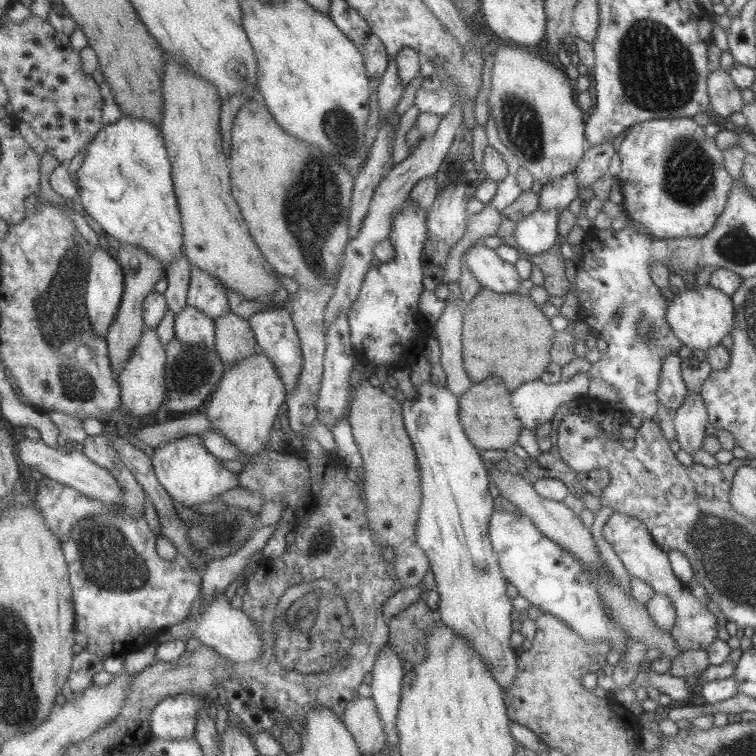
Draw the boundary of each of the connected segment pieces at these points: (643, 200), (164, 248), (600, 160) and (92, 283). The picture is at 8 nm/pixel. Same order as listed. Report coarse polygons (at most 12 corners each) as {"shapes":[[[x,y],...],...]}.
{"shapes":[[[692,118],[631,125],[622,208],[658,239],[699,238],[733,179]],[[160,128],[98,130],[74,182],[83,210],[163,265],[183,232]],[[614,143],[589,147],[574,168],[577,186],[607,173]],[[92,248],[84,303],[105,338],[123,294],[119,263]]]}

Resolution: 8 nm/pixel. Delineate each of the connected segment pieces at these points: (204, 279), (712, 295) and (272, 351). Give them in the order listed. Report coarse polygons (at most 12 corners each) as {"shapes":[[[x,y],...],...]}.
{"shapes":[[[191,267],[186,304],[215,322],[229,311],[225,289]],[[711,285],[673,289],[665,322],[706,351],[733,330],[731,297]],[[283,307],[253,312],[248,323],[271,359],[285,396],[303,367],[301,344]]]}

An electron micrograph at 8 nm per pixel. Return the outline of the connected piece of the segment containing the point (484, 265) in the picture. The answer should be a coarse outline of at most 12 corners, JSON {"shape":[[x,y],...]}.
{"shape":[[481,242],[462,261],[481,287],[518,292],[515,267]]}

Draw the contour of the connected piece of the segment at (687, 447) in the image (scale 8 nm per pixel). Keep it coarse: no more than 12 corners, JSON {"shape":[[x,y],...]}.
{"shape":[[701,395],[671,412],[680,450],[701,450],[709,425]]}

